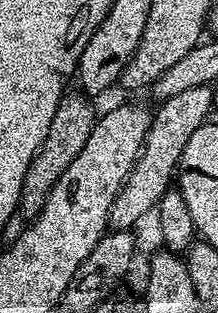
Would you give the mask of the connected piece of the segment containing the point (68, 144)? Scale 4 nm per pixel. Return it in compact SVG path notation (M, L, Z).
M63 95L61 102L56 106L56 114L52 114L52 126L48 126L48 134L44 134L44 142L40 142L40 150L32 158L28 166L28 174L24 174L24 186L20 186L20 202L18 212L33 218L40 214L52 186L60 182L60 174L76 162L76 154L84 150L84 142L88 142L88 134L92 134L96 123L96 111L85 95Z

